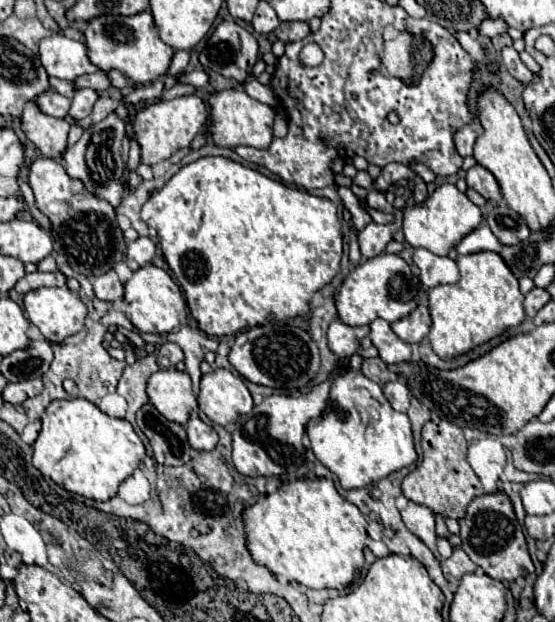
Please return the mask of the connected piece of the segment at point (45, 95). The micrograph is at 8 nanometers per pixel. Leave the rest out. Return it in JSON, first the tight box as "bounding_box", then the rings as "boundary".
{"bounding_box":[32,90,70,118],"boundary":[[[44,90],[38,96],[34,96],[32,100],[42,114],[48,114],[54,118],[64,118],[68,114],[70,100],[58,92],[54,92],[54,90]]]}

